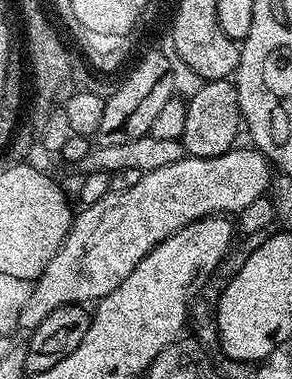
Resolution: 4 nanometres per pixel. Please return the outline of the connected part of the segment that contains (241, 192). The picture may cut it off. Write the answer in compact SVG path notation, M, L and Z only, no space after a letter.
M241 147L230 148L214 158L186 156L173 165L145 172L131 189L110 191L100 201L82 207L79 215L77 212L73 216L70 232L66 234L58 255L48 261L42 276L33 280L30 296L21 311L17 312L16 327L23 333L29 333L35 331L40 321L44 321L44 317L48 317L48 313L56 309L71 305L90 305L103 299L105 295L112 293L112 289L116 289L116 285L120 285L120 281L124 281L124 277L128 277L128 273L132 273L132 269L136 269L136 265L140 265L140 261L144 261L144 257L148 257L152 249L156 249L156 245L172 237L172 233L184 229L184 225L209 215L237 216L256 198L265 196L272 183L272 165L257 148Z

